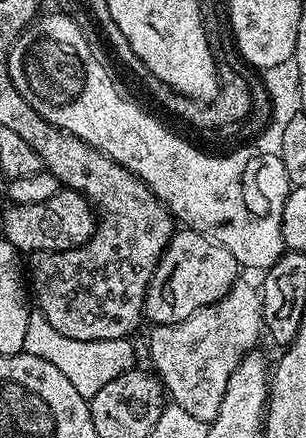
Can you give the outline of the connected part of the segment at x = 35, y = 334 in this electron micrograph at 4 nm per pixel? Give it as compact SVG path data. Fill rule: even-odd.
M32 312L29 319L29 327L25 331L26 352L37 355L37 359L45 359L45 363L53 363L69 383L73 383L73 388L81 396L90 399L105 387L105 383L110 383L112 379L117 379L117 375L126 373L132 368L131 349L127 346L126 340L122 341L82 341L81 339L69 339L69 335L61 335L49 319L45 319L43 314Z

